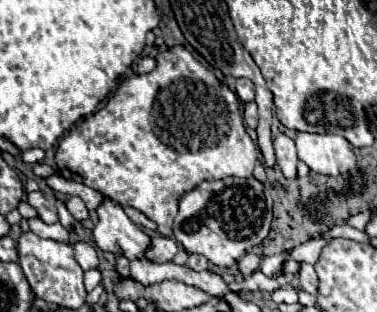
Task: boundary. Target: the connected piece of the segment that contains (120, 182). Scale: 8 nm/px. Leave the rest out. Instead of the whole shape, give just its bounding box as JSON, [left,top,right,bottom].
[55,46,259,238]

